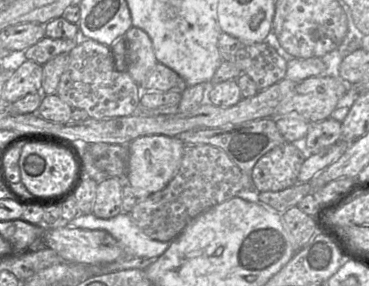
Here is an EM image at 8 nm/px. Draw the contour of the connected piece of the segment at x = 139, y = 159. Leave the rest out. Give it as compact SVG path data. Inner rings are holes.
M145 135L127 145L128 167L125 182L128 183L138 200L165 188L177 174L184 153L184 142L178 137L165 135Z

